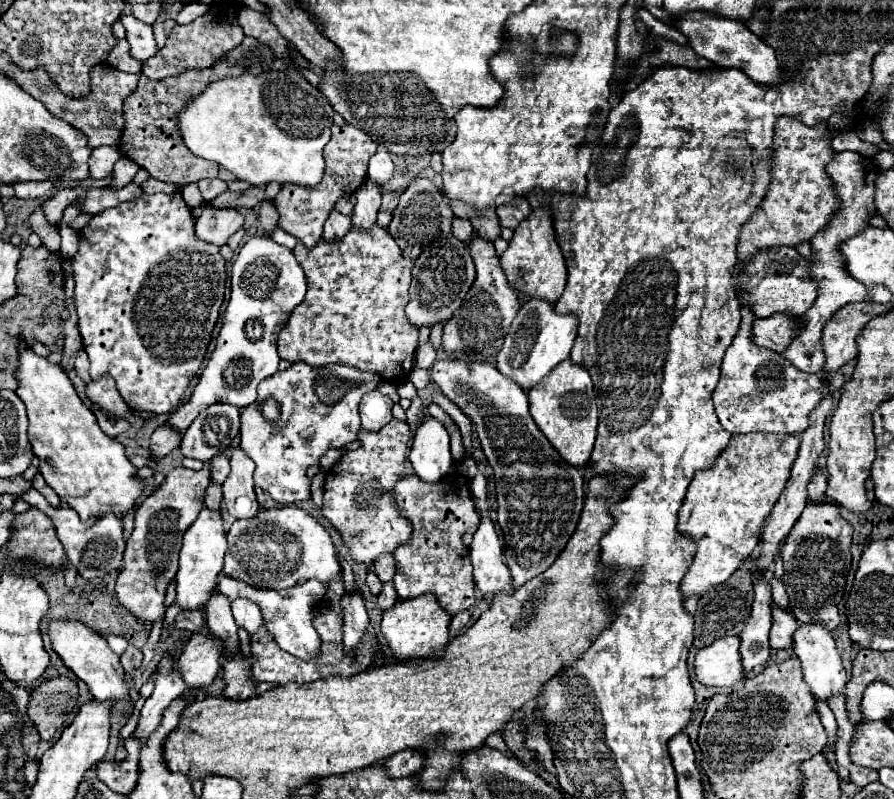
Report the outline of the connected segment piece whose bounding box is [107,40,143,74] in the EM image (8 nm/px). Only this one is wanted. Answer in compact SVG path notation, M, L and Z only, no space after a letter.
M119 40L119 46L115 46L107 58L107 64L117 68L117 70L123 70L123 72L135 72L139 74L141 72L141 66L143 62L135 60L131 54L129 54L129 42L127 40Z

